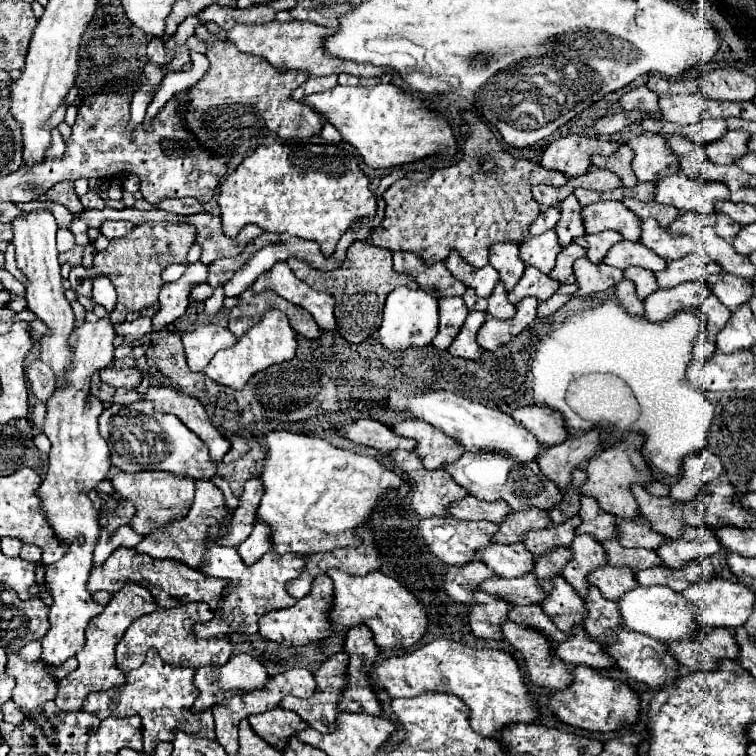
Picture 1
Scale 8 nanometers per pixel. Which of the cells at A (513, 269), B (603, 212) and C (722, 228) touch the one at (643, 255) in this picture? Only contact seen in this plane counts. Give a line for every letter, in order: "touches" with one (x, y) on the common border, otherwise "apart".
A: apart
B: touches (631, 240)
C: apart

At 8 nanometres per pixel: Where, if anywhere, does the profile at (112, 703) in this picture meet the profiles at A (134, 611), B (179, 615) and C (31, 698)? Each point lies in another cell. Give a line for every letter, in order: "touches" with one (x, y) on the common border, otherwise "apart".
A: touches (105, 690)
B: touches (161, 660)
C: apart

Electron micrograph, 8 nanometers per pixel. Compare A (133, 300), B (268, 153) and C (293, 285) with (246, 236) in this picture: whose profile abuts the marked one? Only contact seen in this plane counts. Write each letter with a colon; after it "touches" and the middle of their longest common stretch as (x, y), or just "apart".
A: touches (195, 228)
B: touches (240, 230)
C: apart

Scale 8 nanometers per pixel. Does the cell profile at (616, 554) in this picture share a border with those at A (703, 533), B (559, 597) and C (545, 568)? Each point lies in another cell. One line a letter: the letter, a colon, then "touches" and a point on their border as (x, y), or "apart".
A: touches (659, 556)
B: apart
C: apart

